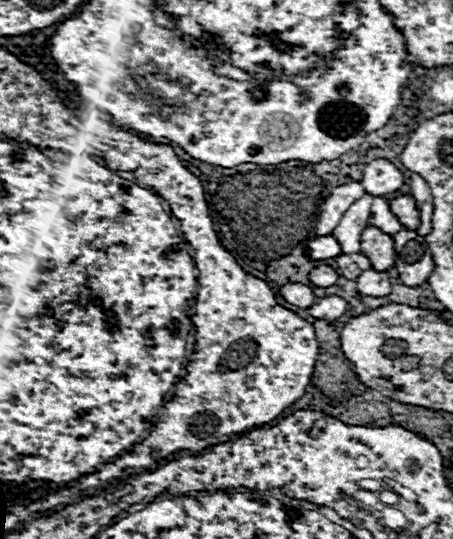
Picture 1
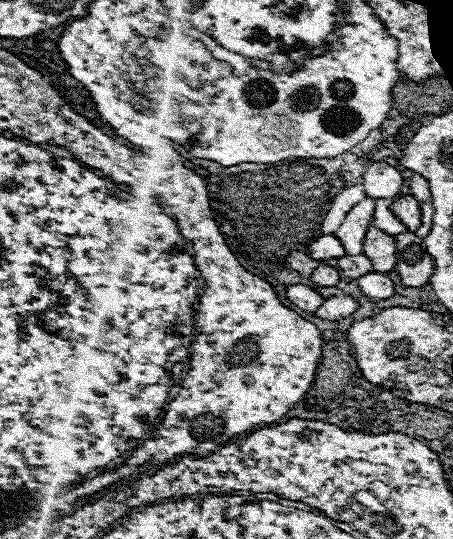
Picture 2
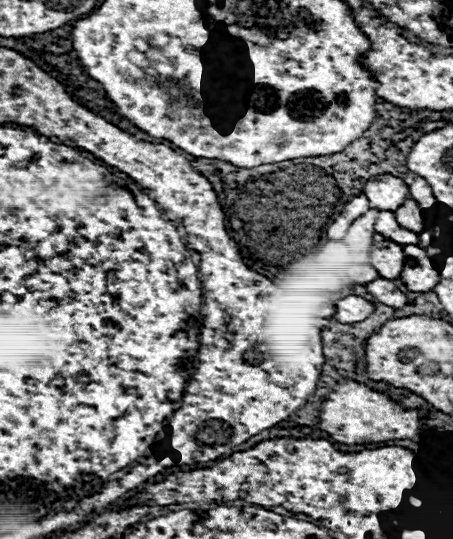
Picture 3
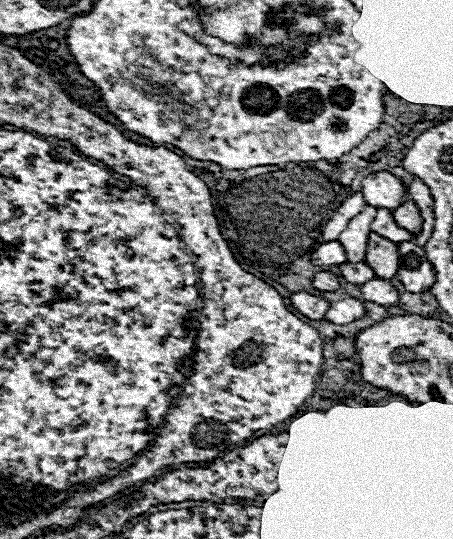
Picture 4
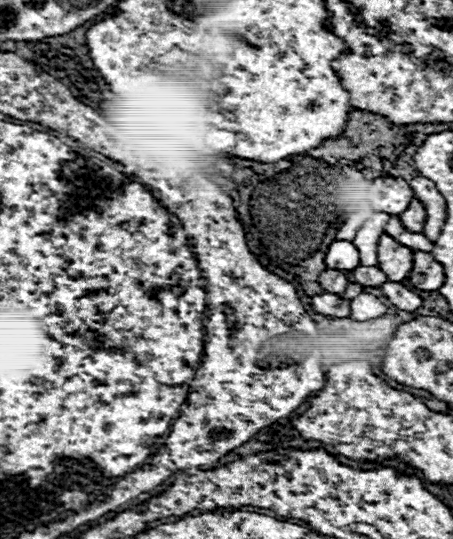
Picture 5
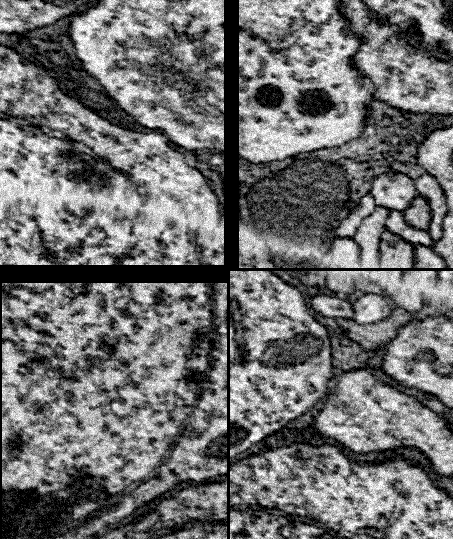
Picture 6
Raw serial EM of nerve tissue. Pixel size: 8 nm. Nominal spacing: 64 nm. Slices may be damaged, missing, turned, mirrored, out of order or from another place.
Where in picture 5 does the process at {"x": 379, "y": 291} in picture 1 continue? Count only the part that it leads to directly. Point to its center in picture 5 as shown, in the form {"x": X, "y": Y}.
{"x": 406, "y": 300}

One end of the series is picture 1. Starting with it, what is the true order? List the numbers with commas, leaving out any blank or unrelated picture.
1, 2, 4, 3, 6, 5

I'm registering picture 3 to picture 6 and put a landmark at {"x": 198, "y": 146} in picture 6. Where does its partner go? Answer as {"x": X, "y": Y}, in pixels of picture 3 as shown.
{"x": 208, "y": 152}

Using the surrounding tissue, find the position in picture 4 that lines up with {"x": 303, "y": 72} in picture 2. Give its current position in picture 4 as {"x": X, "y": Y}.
{"x": 301, "y": 78}

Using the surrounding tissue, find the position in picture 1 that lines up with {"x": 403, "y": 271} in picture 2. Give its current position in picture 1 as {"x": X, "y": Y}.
{"x": 404, "y": 270}

